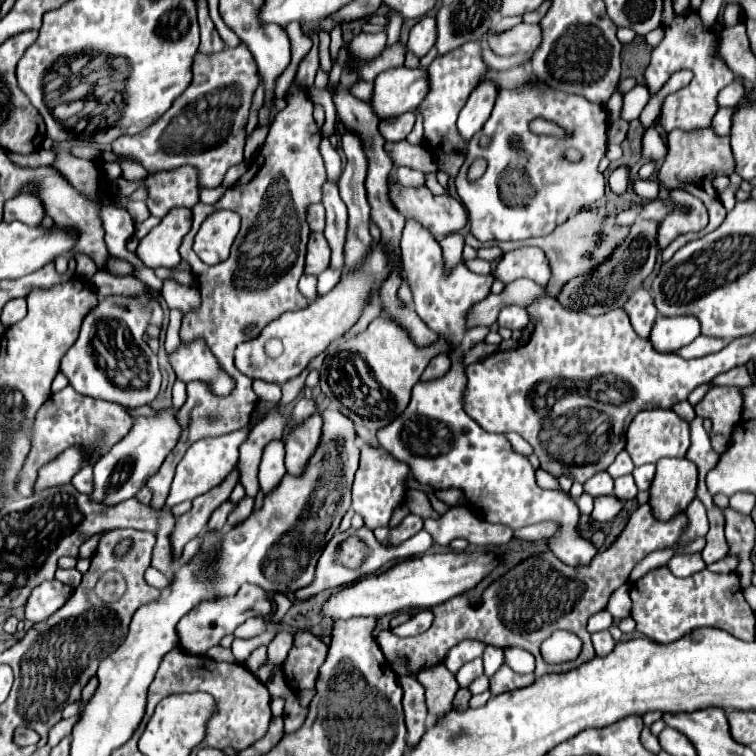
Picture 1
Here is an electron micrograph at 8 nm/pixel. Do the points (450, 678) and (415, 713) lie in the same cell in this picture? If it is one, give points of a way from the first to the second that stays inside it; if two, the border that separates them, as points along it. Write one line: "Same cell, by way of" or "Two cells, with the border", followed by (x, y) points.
Two cells, with the border (415, 675), (416, 679), (424, 686), (425, 704), (427, 705), (430, 717)

